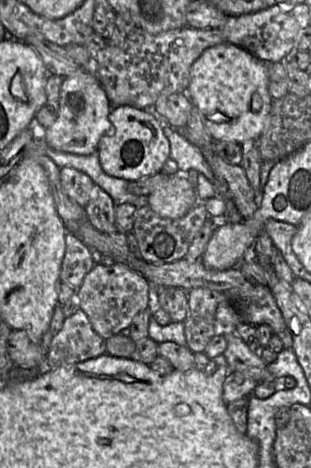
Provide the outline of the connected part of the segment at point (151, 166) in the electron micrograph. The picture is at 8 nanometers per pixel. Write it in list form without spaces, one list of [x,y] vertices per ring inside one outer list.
[[[134,106],[112,107],[109,121],[111,129],[102,136],[98,144],[99,162],[108,175],[134,181],[153,176],[162,170],[165,161],[170,158],[170,142],[163,131],[165,122],[157,115],[154,108],[142,110]]]

